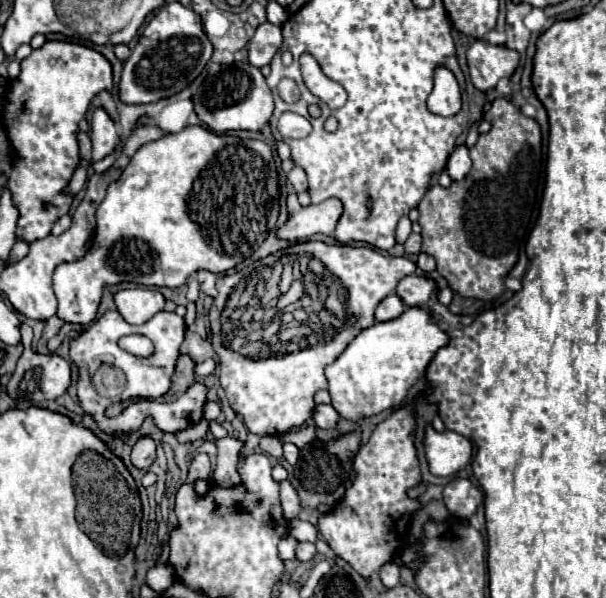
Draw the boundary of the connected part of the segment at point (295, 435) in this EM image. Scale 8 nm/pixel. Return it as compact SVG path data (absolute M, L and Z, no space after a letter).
M308 425L308 427L302 427L302 429L298 429L298 431L288 431L288 433L284 433L284 435L280 435L278 439L282 441L282 443L294 443L296 447L304 447L304 445L308 445L308 443L312 443L314 441L314 431L316 431L316 427L314 425Z

